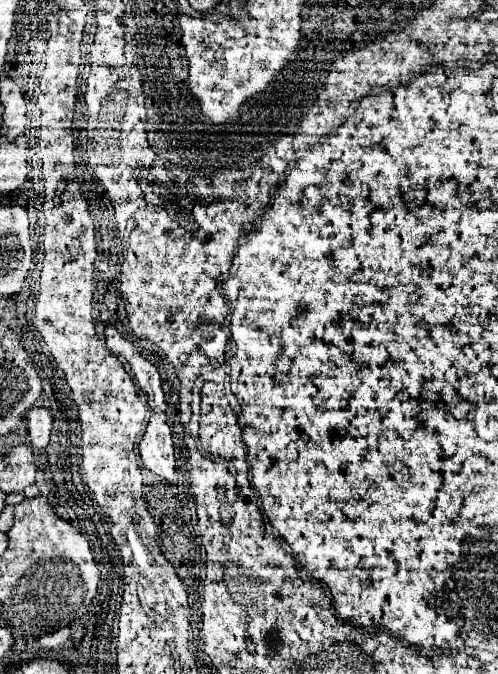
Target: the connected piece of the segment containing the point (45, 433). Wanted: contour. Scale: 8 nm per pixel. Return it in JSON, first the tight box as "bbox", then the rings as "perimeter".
{"bbox":[26,408,53,450],"perimeter":[[[32,408],[26,416],[28,440],[32,448],[44,450],[50,441],[53,418],[47,408]]]}

